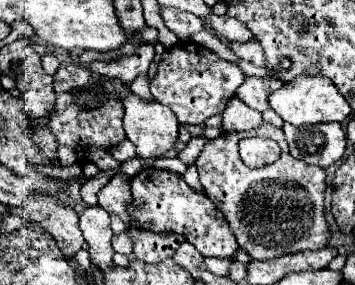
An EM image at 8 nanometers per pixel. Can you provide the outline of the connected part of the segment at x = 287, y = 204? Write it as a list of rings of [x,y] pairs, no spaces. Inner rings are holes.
[[[264,123],[242,133],[222,133],[206,143],[196,159],[196,167],[204,191],[224,213],[238,245],[252,259],[274,259],[288,253],[320,251],[328,247],[330,225],[324,217],[326,171],[294,159],[288,153],[288,141],[282,129]],[[256,135],[274,139],[282,153],[278,161],[262,169],[248,169],[238,157],[238,141]]]

